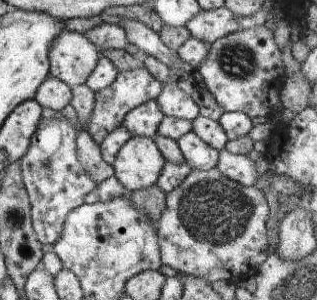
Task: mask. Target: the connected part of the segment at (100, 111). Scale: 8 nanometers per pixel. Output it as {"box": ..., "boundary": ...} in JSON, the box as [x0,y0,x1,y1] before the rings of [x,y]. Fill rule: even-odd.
{"box":[88,68,163,145],"boundary":[[[146,68],[120,72],[115,81],[95,93],[96,101],[88,120],[88,133],[99,145],[111,131],[121,126],[124,116],[130,110],[156,100],[162,88],[163,85]]]}

